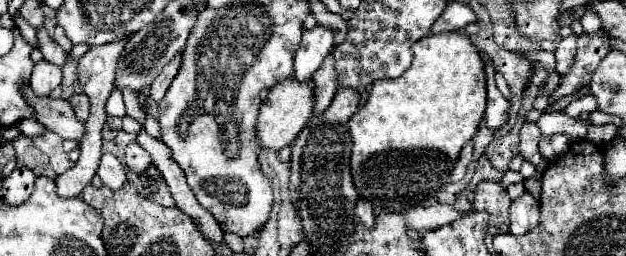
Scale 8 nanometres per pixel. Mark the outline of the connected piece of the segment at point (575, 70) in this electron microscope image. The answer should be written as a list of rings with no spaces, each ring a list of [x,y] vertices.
[[[598,30],[592,36],[578,36],[578,52],[576,60],[570,66],[570,72],[566,76],[560,76],[558,88],[548,96],[548,102],[558,102],[564,96],[570,96],[584,86],[590,84],[590,78],[594,74],[594,68],[600,64],[600,60],[608,54],[608,34],[604,30]]]

